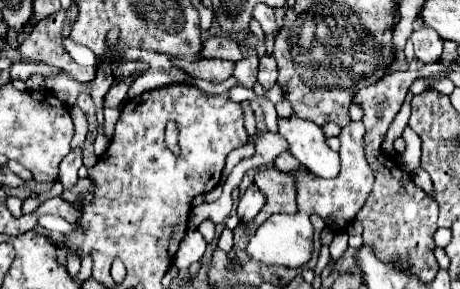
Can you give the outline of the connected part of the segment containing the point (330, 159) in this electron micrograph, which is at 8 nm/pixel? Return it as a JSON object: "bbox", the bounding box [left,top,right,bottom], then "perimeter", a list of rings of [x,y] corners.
{"bbox":[278,115,340,177],"perimeter":[[[296,115],[278,119],[278,133],[288,141],[290,153],[320,177],[336,177],[340,171],[340,157],[326,145],[324,131]]]}

